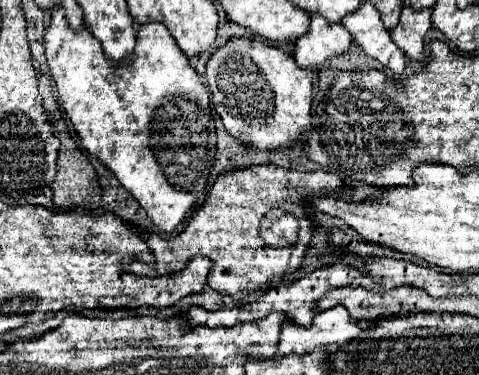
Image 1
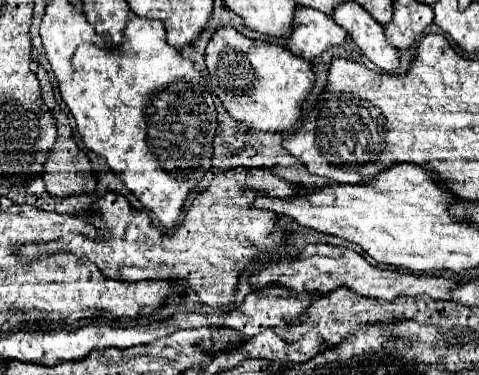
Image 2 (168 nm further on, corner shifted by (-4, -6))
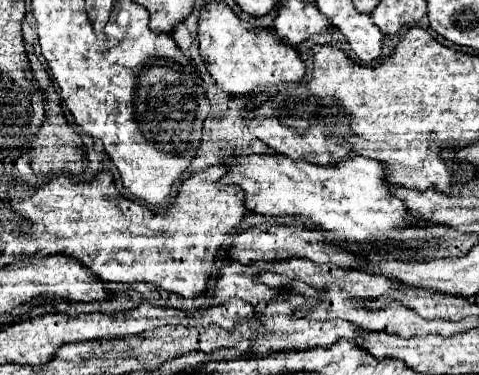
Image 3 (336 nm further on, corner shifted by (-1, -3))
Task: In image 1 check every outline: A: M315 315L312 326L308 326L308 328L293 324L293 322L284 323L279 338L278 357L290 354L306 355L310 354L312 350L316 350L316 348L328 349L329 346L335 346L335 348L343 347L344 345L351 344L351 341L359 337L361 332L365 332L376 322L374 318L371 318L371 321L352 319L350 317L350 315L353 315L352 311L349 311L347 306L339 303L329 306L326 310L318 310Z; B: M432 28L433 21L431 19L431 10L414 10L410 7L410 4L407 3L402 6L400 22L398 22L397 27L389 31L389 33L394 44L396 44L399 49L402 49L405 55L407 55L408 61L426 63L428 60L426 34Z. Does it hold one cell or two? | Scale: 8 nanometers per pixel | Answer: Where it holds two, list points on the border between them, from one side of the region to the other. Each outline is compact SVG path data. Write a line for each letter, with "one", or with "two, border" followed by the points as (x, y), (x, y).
A: one
B: one

